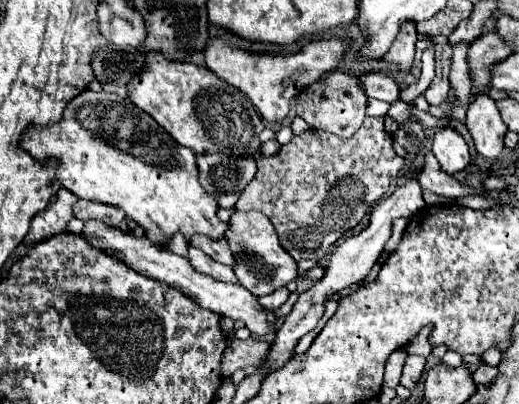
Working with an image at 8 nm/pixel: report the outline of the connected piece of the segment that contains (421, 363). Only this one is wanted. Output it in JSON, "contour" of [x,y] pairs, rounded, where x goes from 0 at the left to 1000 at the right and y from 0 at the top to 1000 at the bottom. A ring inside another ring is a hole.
{"contour":[[[784,881],[780,906],[776,906],[773,950],[780,960],[796,960],[807,946],[807,936],[811,936],[815,911],[819,911],[819,886],[815,881]]]}

